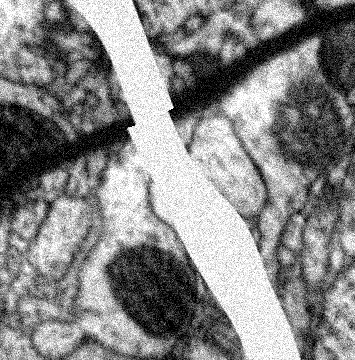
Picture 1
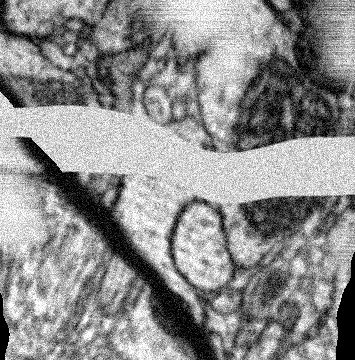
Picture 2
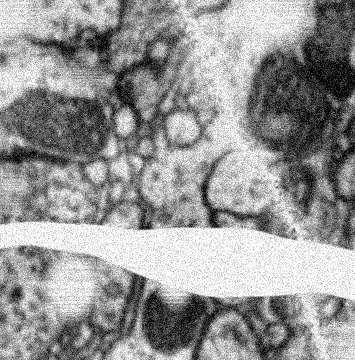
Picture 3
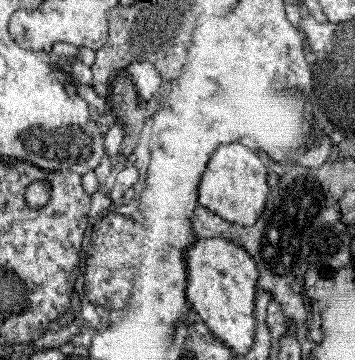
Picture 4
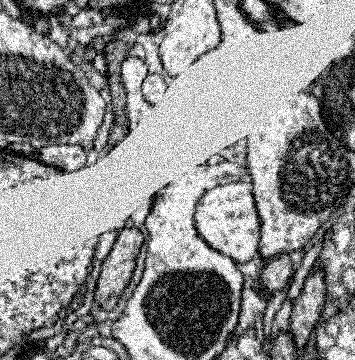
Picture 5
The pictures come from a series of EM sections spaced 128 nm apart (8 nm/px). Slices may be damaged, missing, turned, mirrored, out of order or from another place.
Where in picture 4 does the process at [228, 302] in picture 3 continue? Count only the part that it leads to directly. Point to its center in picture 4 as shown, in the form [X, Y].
[206, 224]

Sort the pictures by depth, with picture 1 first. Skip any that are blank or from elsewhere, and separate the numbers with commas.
1, 5, 2, 3, 4

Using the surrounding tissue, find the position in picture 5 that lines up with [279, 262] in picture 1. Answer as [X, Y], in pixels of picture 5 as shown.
[271, 305]

